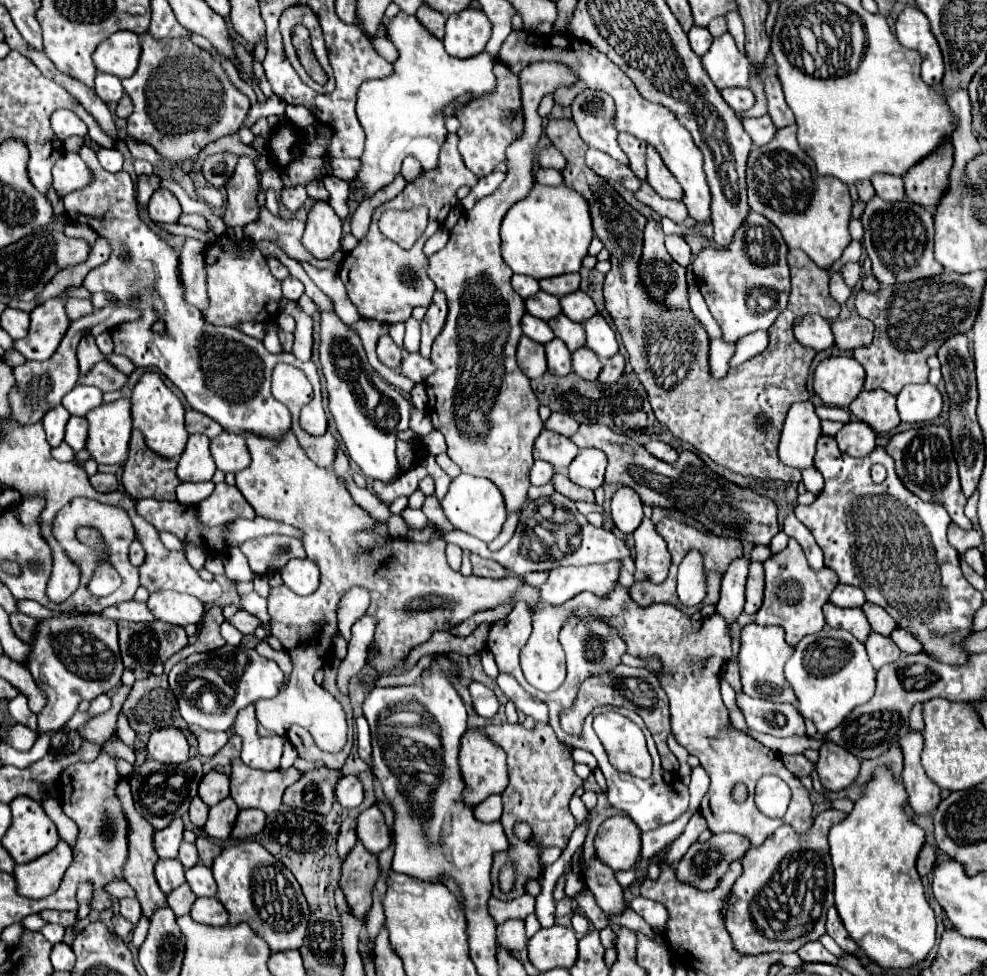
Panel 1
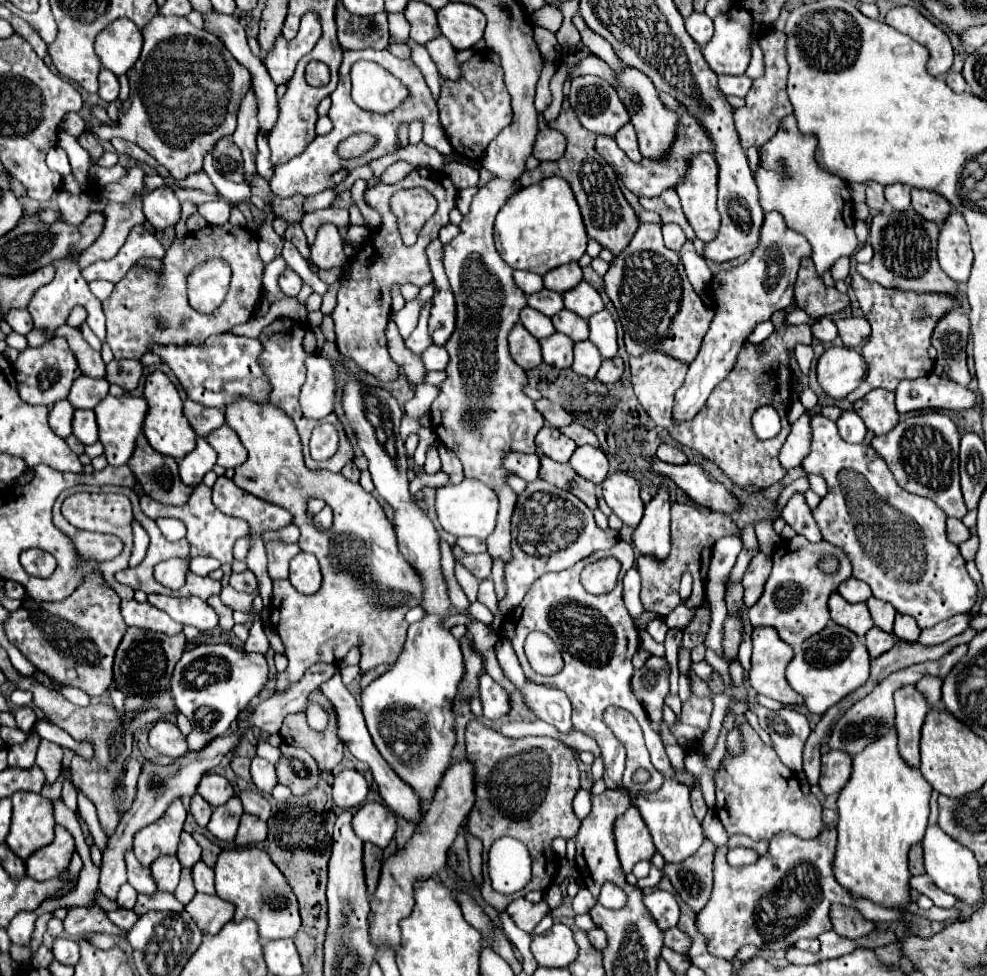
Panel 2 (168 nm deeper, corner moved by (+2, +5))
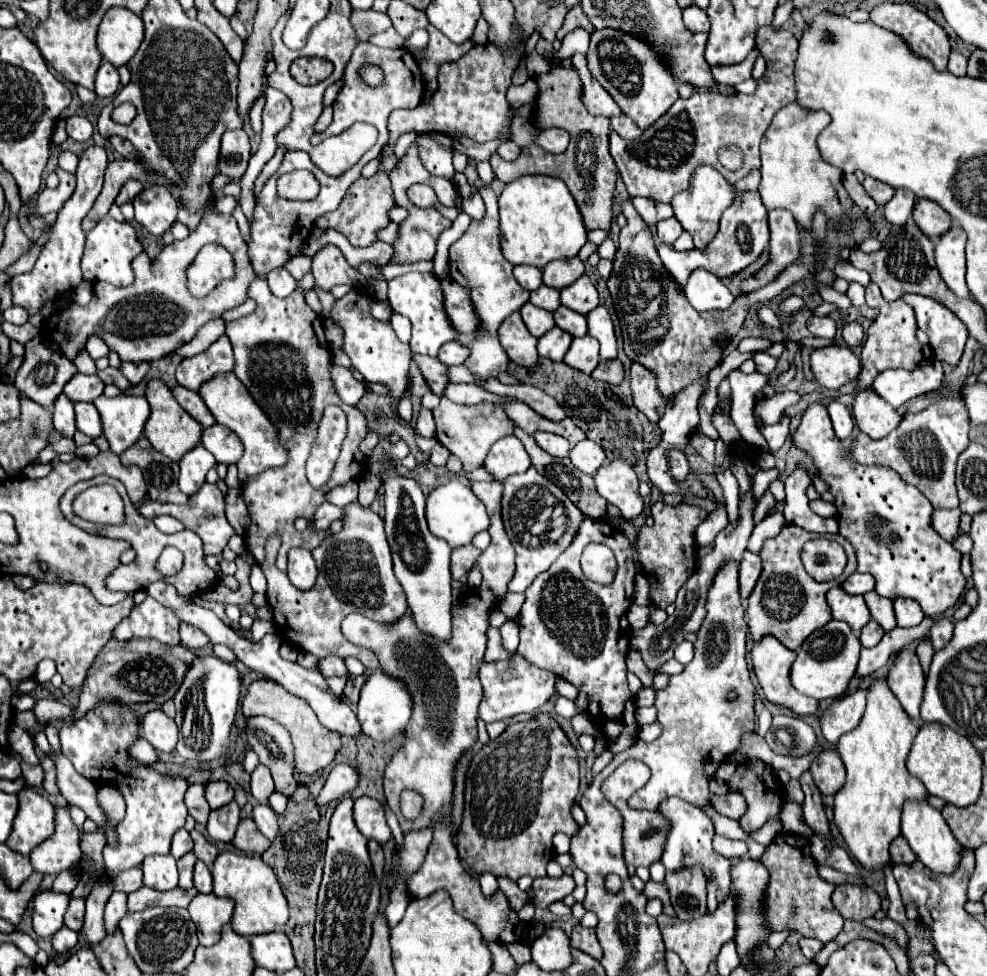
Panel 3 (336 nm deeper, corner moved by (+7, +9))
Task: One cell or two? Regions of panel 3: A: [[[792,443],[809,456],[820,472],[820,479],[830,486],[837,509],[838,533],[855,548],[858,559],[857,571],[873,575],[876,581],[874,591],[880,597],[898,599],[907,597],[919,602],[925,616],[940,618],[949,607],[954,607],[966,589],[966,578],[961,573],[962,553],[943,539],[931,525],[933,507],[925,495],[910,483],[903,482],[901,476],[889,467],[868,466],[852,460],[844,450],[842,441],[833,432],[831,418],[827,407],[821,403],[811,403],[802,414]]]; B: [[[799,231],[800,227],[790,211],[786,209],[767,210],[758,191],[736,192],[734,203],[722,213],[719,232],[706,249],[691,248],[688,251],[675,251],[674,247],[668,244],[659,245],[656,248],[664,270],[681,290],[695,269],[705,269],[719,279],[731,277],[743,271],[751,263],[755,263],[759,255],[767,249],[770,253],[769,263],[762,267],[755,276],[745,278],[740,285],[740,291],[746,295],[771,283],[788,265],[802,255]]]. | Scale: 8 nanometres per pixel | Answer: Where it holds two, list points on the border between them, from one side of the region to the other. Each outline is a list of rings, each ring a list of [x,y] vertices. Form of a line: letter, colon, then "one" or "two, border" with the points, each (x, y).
A: one
B: two, border (768, 210), (769, 230), (768, 249)

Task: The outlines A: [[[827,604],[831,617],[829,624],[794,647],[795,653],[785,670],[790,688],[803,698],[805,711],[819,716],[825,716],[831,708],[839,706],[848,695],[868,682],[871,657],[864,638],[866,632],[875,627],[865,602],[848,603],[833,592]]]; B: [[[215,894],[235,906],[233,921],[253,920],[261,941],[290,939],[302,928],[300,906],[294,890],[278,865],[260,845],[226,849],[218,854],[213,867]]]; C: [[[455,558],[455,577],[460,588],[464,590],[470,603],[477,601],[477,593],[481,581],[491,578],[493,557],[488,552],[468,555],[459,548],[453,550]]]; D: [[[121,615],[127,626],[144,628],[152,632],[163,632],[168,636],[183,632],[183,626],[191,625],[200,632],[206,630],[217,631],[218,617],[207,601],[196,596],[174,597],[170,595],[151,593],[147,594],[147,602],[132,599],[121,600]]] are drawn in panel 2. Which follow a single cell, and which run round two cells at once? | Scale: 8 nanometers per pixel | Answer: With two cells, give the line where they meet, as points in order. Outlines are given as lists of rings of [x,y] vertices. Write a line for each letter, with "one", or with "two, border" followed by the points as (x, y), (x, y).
A: two, border (830, 621), (842, 624), (863, 639)
B: one
C: two, border (455, 560), (457, 559), (479, 582)
D: two, border (146, 602), (164, 610), (174, 620), (183, 625)

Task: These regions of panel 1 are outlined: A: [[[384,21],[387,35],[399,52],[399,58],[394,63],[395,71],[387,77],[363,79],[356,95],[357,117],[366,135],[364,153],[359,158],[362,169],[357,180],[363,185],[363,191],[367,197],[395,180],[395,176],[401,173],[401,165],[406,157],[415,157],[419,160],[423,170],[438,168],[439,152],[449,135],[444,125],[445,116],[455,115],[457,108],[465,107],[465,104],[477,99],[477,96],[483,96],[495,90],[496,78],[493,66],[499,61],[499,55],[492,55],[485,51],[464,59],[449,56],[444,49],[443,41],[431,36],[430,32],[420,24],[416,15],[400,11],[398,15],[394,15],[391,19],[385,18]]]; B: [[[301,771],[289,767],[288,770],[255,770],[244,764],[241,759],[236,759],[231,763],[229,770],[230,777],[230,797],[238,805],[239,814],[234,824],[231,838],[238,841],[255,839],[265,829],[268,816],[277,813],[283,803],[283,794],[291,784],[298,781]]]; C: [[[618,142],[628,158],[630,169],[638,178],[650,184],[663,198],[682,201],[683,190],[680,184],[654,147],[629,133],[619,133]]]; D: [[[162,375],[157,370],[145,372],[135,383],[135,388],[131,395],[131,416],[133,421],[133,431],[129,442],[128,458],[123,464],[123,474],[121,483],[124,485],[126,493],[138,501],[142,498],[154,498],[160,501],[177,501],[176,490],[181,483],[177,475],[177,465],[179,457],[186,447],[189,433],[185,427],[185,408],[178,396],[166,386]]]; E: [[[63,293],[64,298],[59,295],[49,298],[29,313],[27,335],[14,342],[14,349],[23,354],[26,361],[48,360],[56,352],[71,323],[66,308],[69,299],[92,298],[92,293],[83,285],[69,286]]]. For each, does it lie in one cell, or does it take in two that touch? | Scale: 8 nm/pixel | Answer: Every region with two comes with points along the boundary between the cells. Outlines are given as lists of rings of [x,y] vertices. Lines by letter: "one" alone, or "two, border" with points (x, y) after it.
A: one
B: two, border (239, 811), (247, 808), (258, 808), (268, 815)
C: two, border (646, 145), (644, 147), (646, 166), (644, 181)
D: two, border (133, 429), (135, 428), (141, 433), (145, 443), (156, 453), (164, 457), (177, 458)
E: one

